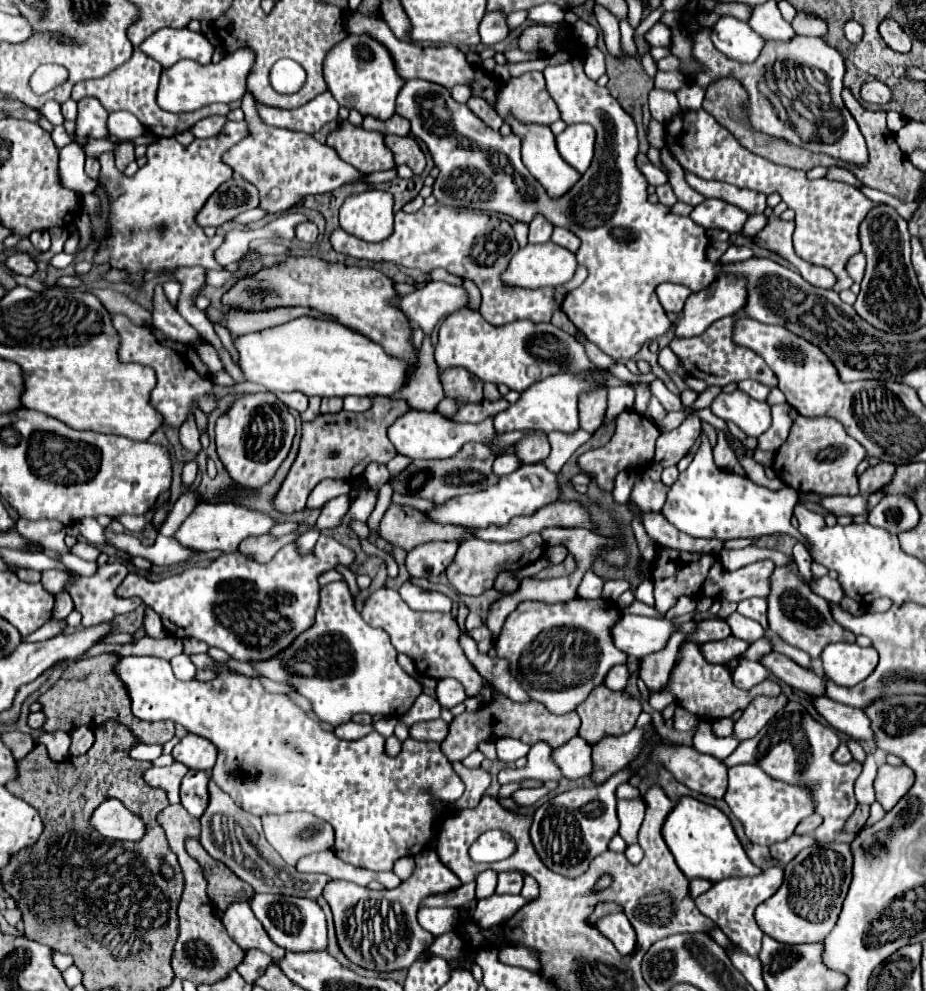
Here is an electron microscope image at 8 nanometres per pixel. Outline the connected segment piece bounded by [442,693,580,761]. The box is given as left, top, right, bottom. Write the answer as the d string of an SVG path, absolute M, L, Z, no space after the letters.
M494 693L488 705L482 705L478 711L464 711L462 715L454 717L454 721L450 723L448 737L442 741L442 751L446 753L448 761L462 761L472 751L476 751L482 741L486 739L498 741L502 737L512 737L526 745L546 741L552 747L560 747L574 735L578 735L578 729L580 729L580 717L576 711L554 715L540 703L520 705L516 701L508 701L508 697L500 697L500 693Z

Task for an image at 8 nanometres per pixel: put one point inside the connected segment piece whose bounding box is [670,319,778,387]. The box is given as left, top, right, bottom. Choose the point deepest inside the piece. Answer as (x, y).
(712, 356)

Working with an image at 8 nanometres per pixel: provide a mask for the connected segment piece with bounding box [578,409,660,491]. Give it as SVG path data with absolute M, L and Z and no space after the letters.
M622 411L618 415L618 425L616 433L612 439L598 449L590 449L578 457L578 467L590 475L590 479L602 489L602 491L612 491L614 489L614 479L620 471L634 471L634 469L646 469L652 459L654 459L654 443L658 439L660 431L654 425L654 421L638 415L636 411Z

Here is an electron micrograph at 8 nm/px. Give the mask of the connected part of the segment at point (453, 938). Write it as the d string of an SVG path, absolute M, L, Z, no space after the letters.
M448 931L448 933L440 935L428 951L434 953L434 955L444 957L444 959L448 959L448 961L452 961L452 959L460 957L462 949L464 949L464 941L460 939L460 935L458 935L456 931Z

